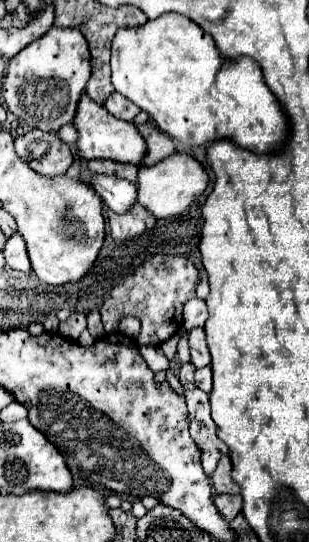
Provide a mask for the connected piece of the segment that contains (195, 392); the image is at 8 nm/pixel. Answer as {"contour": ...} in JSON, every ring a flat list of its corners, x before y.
{"contour":[[185,362,179,370,179,380,185,386,185,400,189,406,189,422,191,422,191,438,203,450,201,462,205,474,211,476,219,458,223,456,221,450,229,450,223,440,217,436,217,426,209,414,209,396,197,388,195,384,195,366]]}

